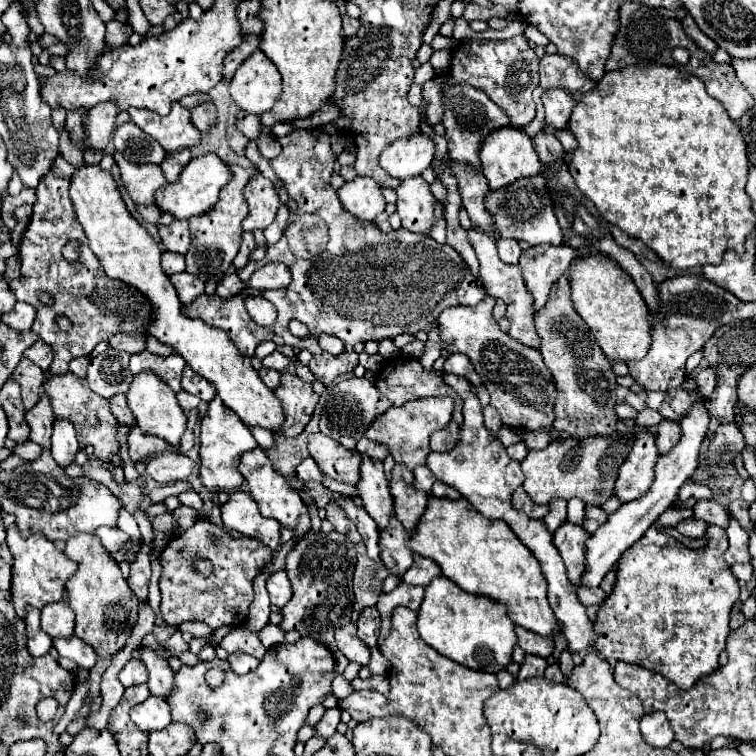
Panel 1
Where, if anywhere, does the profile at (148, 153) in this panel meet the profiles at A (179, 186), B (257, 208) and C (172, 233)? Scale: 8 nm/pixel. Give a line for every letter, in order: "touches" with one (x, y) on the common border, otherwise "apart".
A: apart
B: apart
C: apart

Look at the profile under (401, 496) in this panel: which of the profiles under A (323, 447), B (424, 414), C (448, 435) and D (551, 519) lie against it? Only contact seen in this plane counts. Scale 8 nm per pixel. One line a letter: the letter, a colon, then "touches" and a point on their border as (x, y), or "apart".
A: apart
B: touches (405, 465)
C: apart
D: apart

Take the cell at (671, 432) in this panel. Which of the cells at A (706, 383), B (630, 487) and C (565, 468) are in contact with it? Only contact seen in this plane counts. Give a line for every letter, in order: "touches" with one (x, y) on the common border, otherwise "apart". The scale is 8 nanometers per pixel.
A: apart
B: touches (655, 441)
C: apart

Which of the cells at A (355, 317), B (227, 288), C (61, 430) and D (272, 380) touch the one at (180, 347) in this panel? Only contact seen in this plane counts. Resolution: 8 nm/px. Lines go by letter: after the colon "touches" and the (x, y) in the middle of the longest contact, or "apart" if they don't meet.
A: touches (224, 331)
B: apart
C: apart
D: touches (264, 382)

